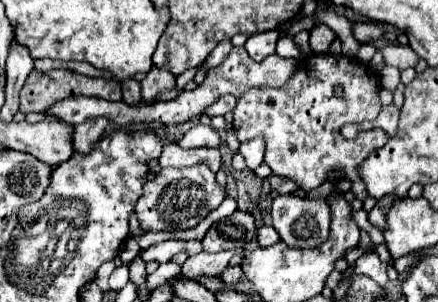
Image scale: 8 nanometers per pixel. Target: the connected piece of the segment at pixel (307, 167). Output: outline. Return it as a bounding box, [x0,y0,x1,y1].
[233,54,389,200]

